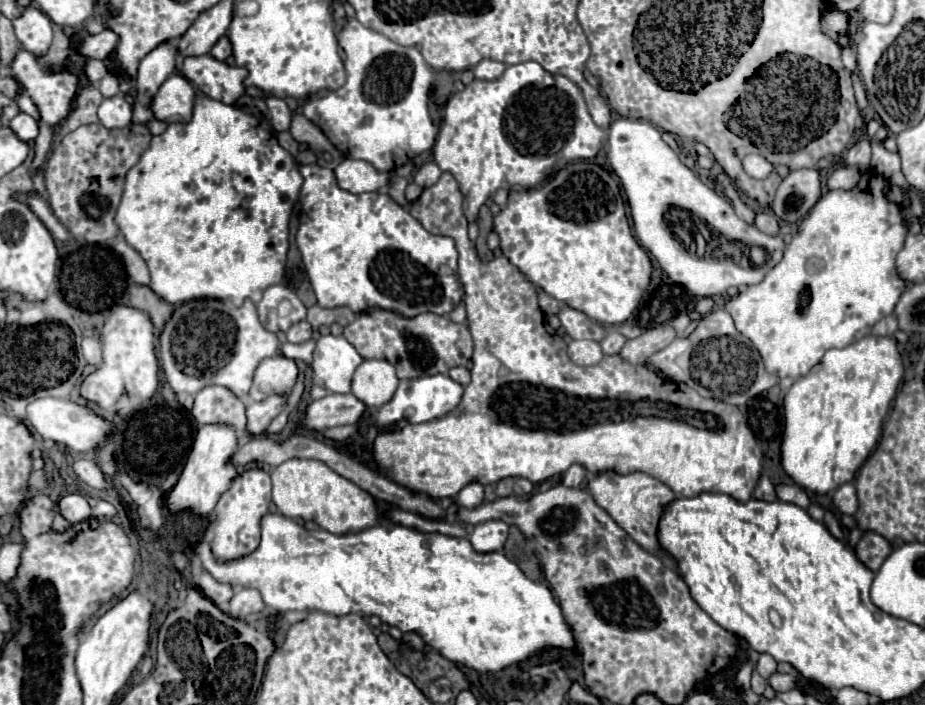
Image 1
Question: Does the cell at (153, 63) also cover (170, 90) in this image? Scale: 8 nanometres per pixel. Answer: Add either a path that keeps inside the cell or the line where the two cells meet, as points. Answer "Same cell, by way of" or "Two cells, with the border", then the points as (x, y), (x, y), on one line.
Two cells, with the border (153, 120), (149, 103), (156, 95), (158, 88), (172, 74), (178, 71)

